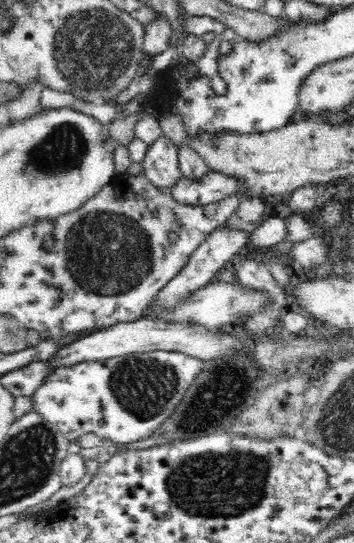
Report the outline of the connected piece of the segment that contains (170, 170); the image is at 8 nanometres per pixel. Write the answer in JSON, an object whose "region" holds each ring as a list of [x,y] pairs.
{"region":[[[162,136],[150,145],[147,156],[143,159],[143,174],[153,186],[171,191],[184,178],[179,163],[181,146]]]}

